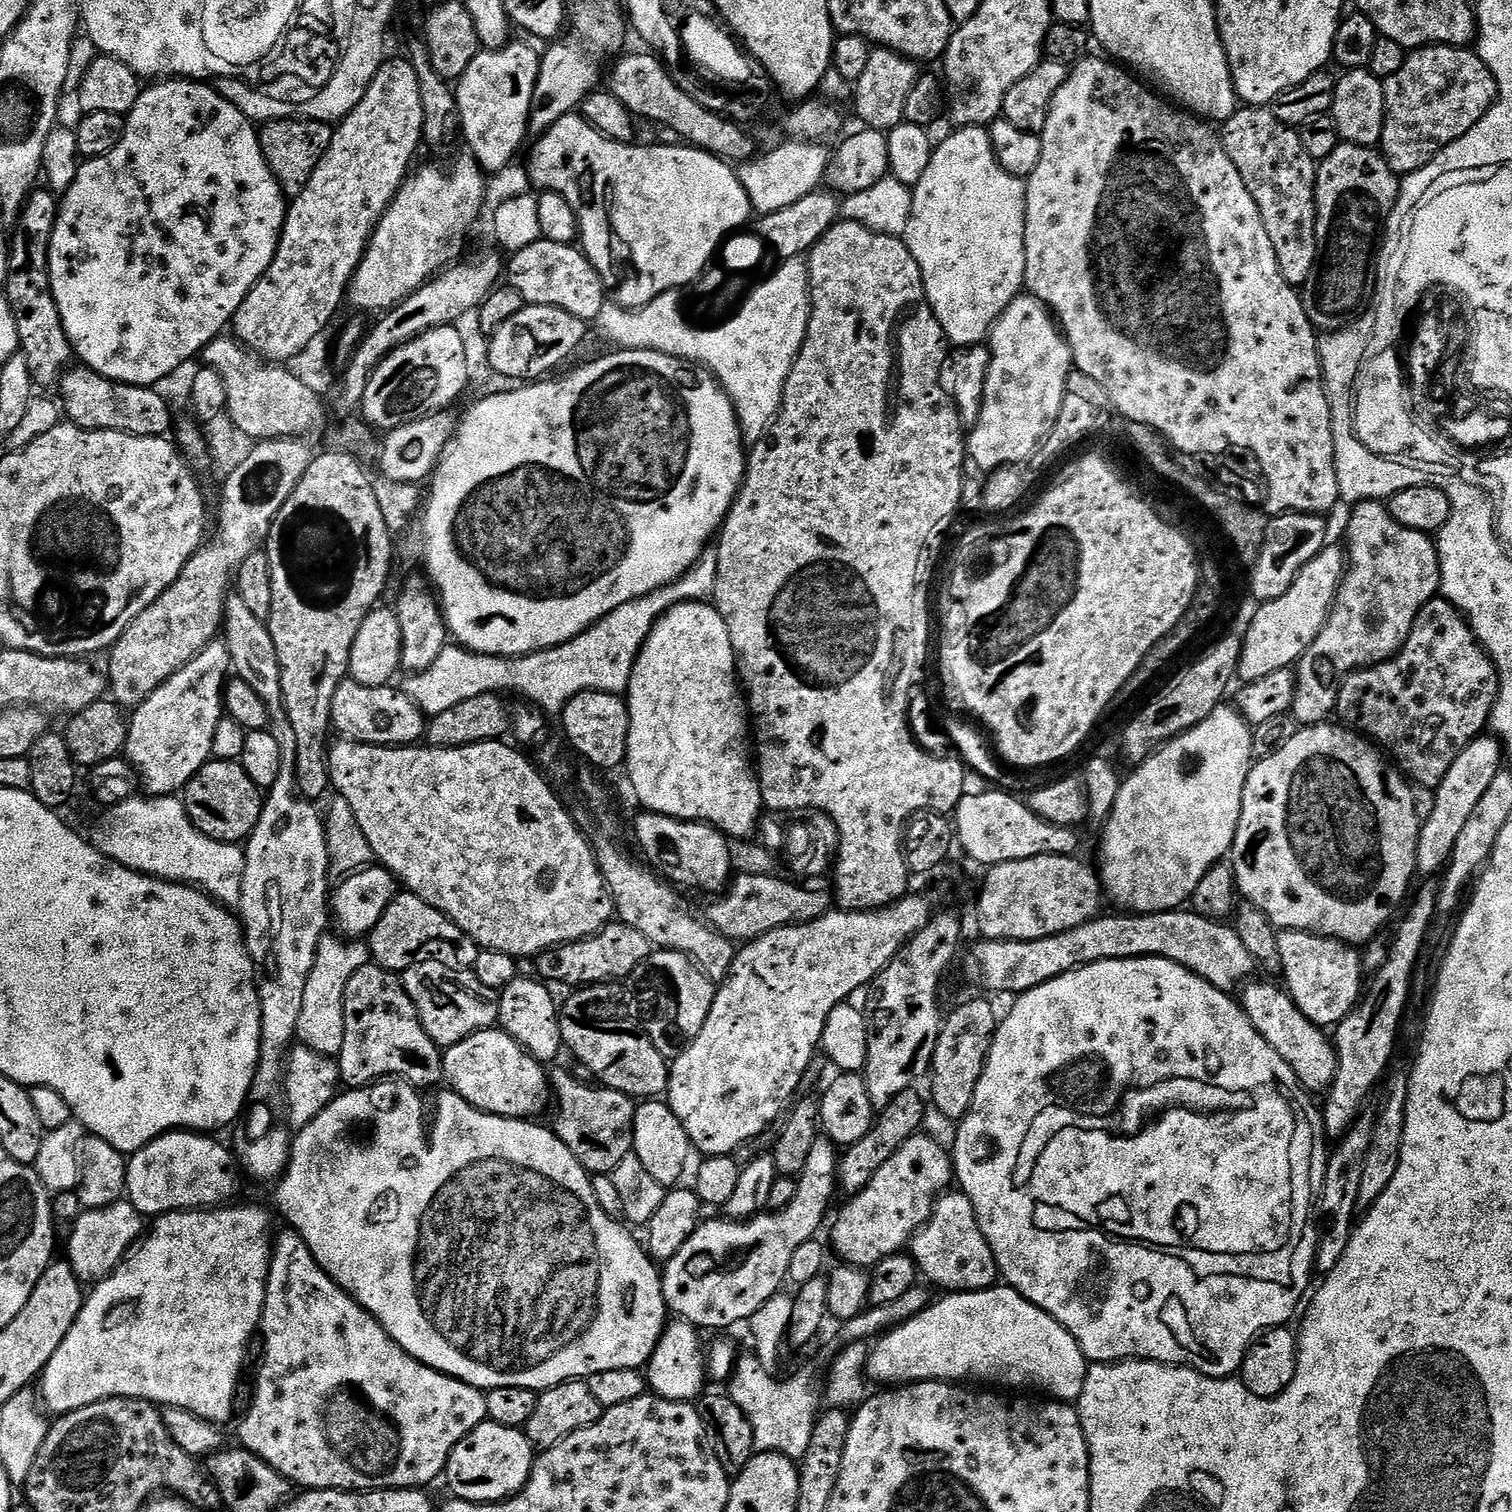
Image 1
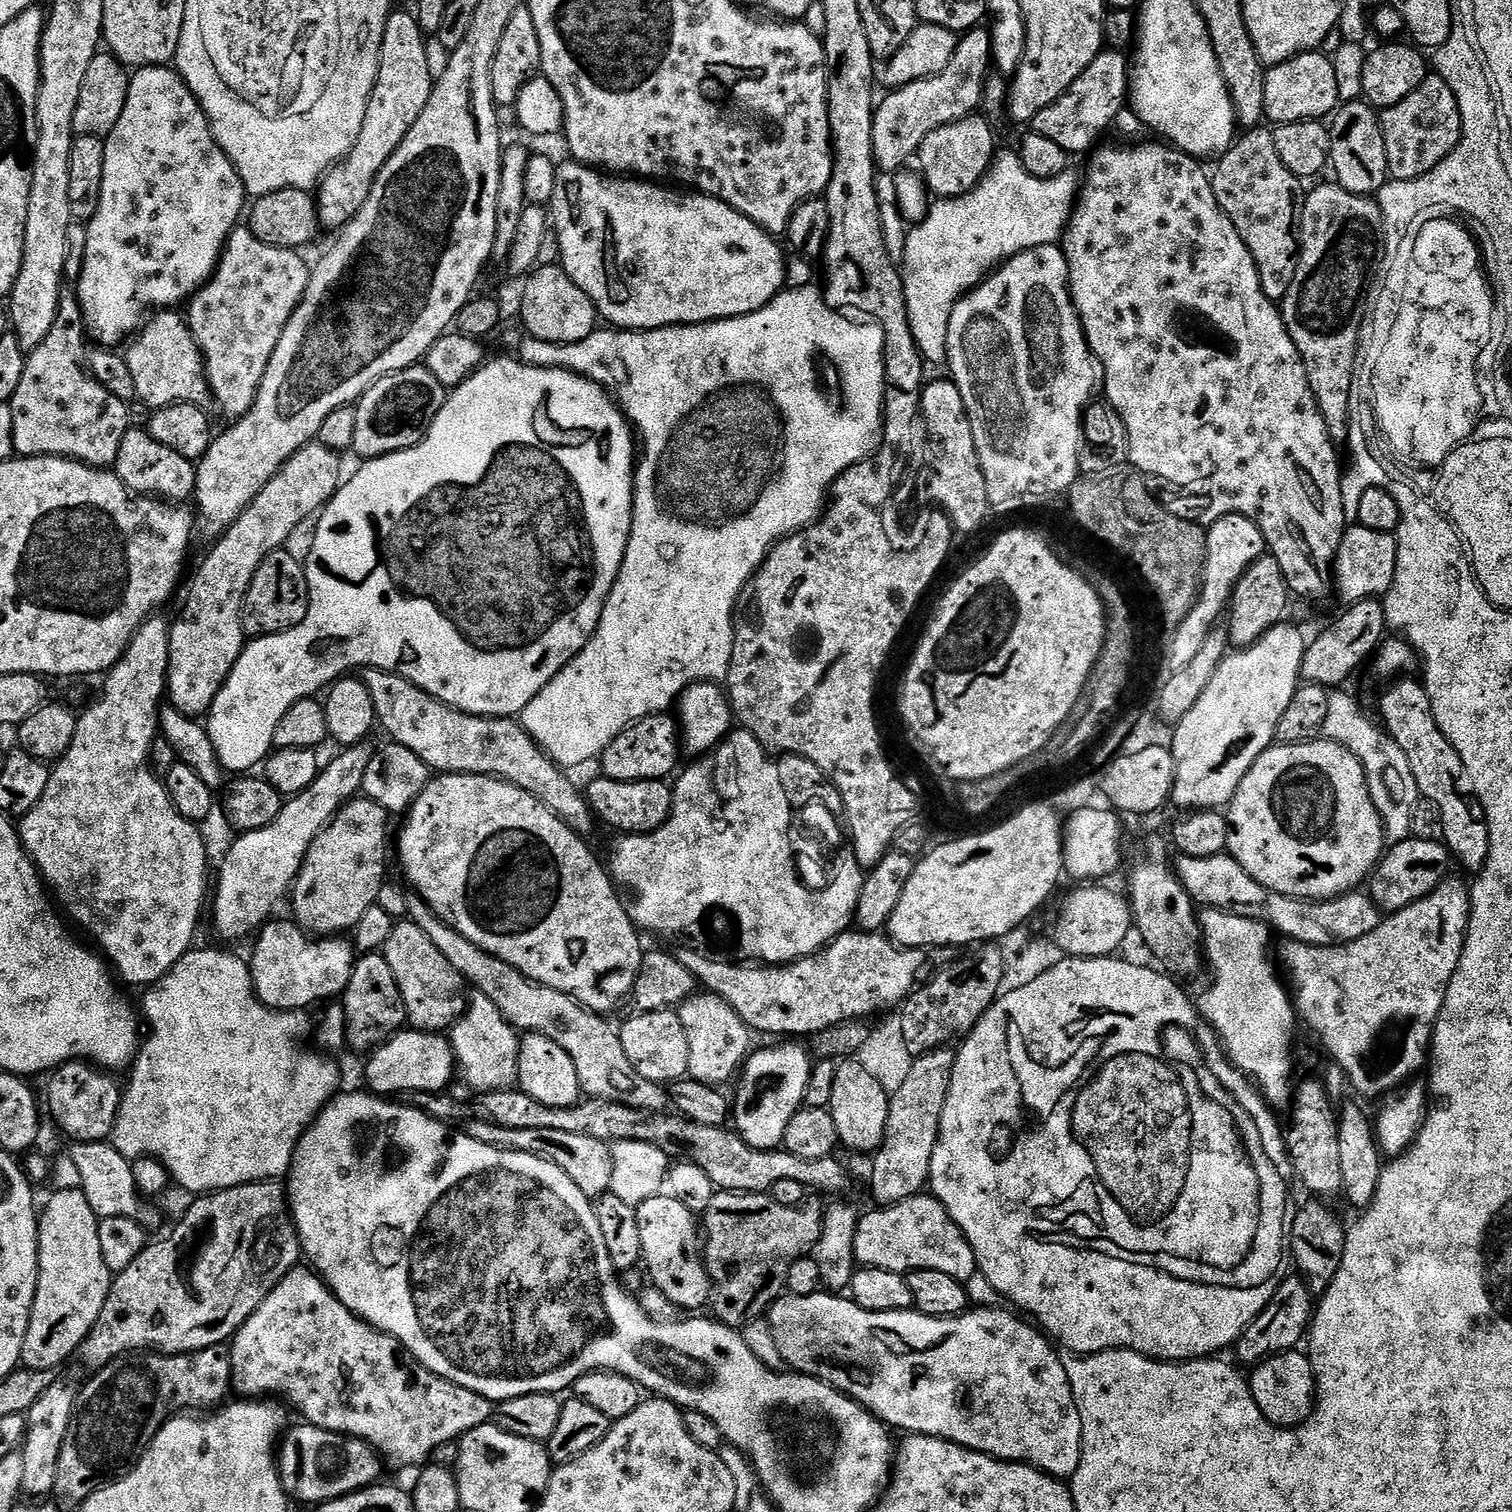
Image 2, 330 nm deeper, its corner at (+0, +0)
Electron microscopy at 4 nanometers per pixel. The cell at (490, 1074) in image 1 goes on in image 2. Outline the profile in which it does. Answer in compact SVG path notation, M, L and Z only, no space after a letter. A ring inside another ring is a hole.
M401 1030L391 1040L375 1049L367 1060L368 1069L365 1070L364 1076L368 1079L367 1087L376 1094L392 1094L388 1092L440 1094L447 1089L444 1087L451 1082L452 1076L454 1080L452 1045L440 1034Z

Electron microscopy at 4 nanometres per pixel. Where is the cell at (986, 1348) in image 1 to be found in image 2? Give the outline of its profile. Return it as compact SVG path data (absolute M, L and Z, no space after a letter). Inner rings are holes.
M824 1290L814 1292L809 1296L785 1294L772 1305L766 1320L771 1327L774 1342L780 1351L780 1359L789 1369L834 1385L839 1392L846 1393L851 1400L856 1400L869 1412L880 1417L885 1424L893 1429L901 1428L904 1434L933 1436L949 1440L963 1448L984 1452L988 1456L994 1457L995 1460L1011 1460L1013 1464L1029 1464L1031 1468L1037 1468L1040 1472L1045 1472L1047 1476L1055 1476L1058 1480L1067 1481L1076 1475L1084 1453L1082 1414L1072 1393L1072 1383L1066 1374L1064 1356L1052 1349L1053 1341L1039 1327L1031 1328L1027 1324L1027 1322L1029 1323L1027 1319L1021 1318L1015 1311L1009 1310L1007 1307L1004 1309L1002 1306L976 1306L959 1316L929 1316L919 1310L906 1312L862 1310L862 1306L858 1306L855 1300L851 1298L843 1300L840 1296L843 1295L829 1294Z

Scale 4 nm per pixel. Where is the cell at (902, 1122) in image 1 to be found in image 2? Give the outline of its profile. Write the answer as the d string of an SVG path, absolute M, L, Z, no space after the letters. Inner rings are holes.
M717 1191L714 1202L710 1202L706 1219L708 1219L708 1236L706 1232L706 1239L702 1244L702 1259L708 1270L708 1277L712 1279L713 1293L710 1297L711 1307L716 1307L714 1313L715 1319L721 1324L727 1324L729 1328L737 1330L743 1329L749 1322L763 1317L765 1313L771 1309L772 1305L785 1295L788 1287L788 1268L800 1257L807 1257L809 1253L815 1249L816 1244L820 1241L820 1235L824 1229L824 1212L821 1209L808 1208L809 1206L801 1206L795 1208L794 1206L782 1206L776 1200L772 1199L771 1195L763 1192L729 1192Z

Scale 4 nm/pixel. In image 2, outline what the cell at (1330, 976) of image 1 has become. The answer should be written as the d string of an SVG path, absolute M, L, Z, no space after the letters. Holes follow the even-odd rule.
M1409 838L1392 844L1385 851L1381 861L1376 865L1376 871L1370 877L1370 895L1379 905L1381 911L1391 914L1426 898L1444 883L1448 872L1450 853L1439 839L1416 840Z

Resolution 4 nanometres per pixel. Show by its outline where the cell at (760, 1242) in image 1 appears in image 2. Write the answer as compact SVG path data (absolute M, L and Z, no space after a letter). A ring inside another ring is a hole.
M671 1194L646 1198L635 1210L642 1234L642 1262L648 1266L651 1287L661 1291L680 1310L707 1305L714 1289L702 1259L702 1236L696 1233L694 1213Z

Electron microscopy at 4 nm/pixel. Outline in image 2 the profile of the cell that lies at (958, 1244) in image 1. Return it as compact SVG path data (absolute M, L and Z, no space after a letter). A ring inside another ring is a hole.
M931 1194L908 1196L891 1206L877 1207L877 1212L868 1212L859 1217L854 1238L857 1265L865 1268L885 1268L891 1272L907 1274L916 1269L938 1270L950 1274L955 1280L967 1282L978 1272L976 1251L970 1246L967 1236L950 1218L946 1206Z

